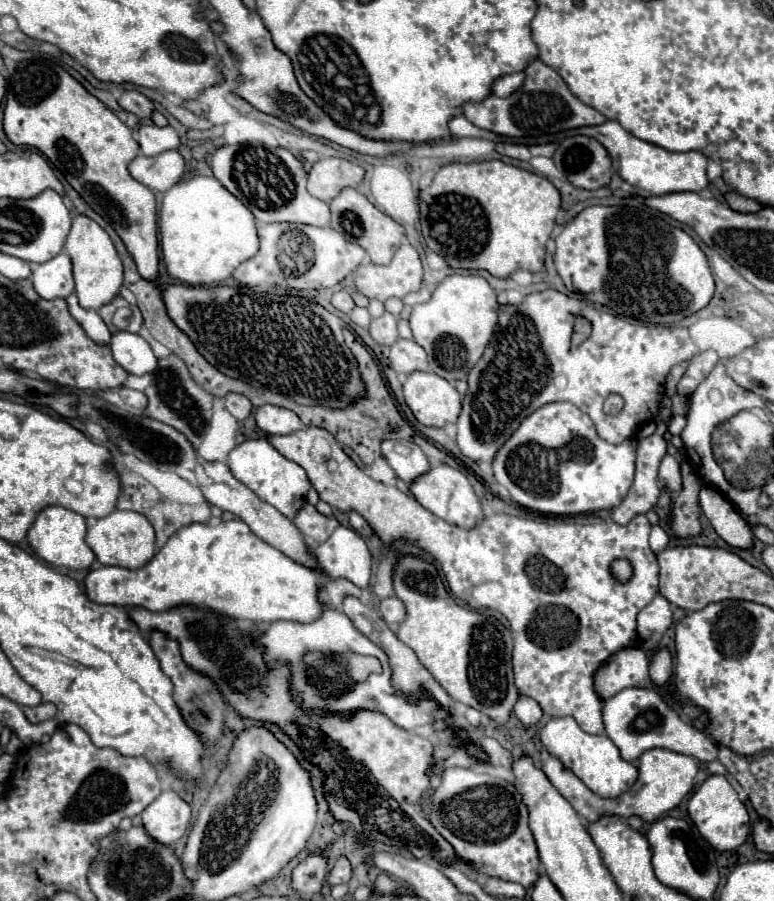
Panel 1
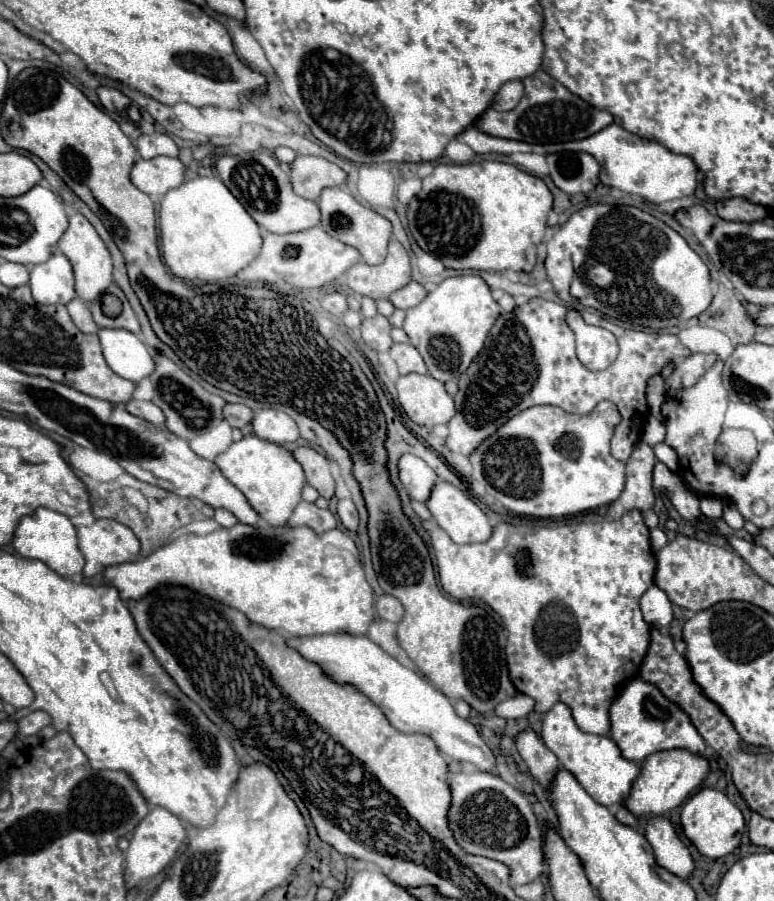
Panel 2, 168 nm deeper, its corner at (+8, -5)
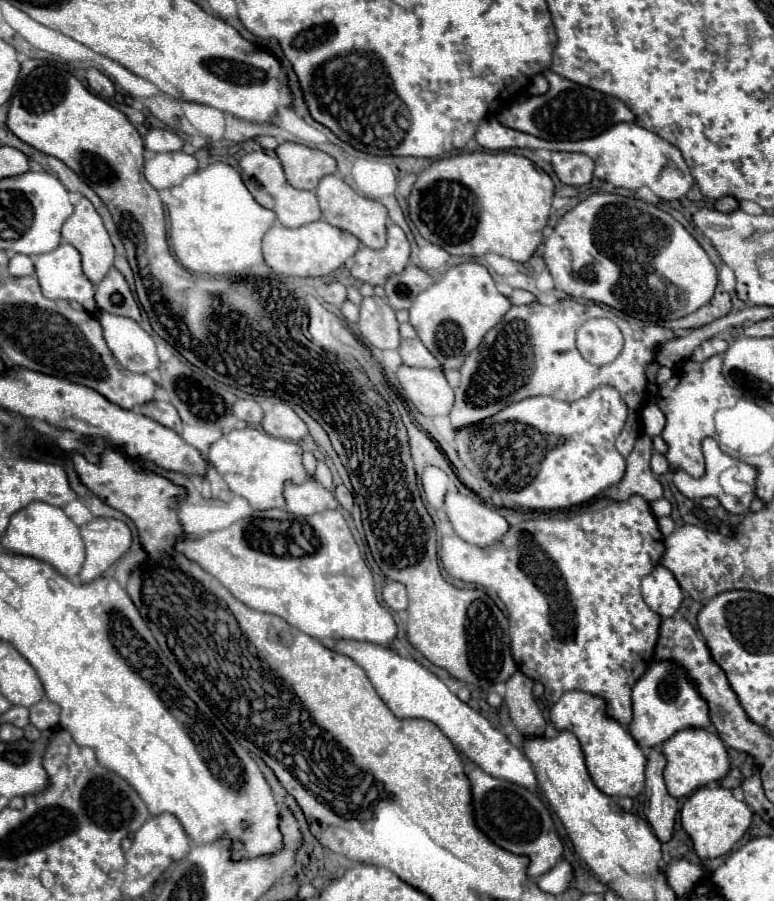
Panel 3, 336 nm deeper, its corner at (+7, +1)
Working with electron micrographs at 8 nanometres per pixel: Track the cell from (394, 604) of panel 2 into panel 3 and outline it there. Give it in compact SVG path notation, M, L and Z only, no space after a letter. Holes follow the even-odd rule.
M389 581L383 587L383 599L385 603L393 609L393 611L403 611L407 609L407 591L405 585L397 583L397 581Z

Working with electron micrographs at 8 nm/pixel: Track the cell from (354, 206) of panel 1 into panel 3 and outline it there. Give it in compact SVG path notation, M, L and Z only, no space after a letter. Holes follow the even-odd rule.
M325 175L317 185L317 199L321 205L323 219L343 231L353 233L363 245L371 249L383 249L385 247L385 231L387 231L387 209L379 201L367 199L357 195L341 177L337 175Z

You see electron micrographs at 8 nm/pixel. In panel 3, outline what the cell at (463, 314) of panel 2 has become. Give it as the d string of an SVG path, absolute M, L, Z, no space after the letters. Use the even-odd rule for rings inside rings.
M461 263L461 265L451 267L435 285L431 285L427 291L417 295L417 301L409 309L409 315L411 315L409 323L415 327L419 339L423 341L423 345L439 359L441 369L449 371L449 369L459 369L463 365L465 357L473 349L479 347L485 333L501 321L501 317L509 311L509 307L511 307L511 301L497 291L493 277L489 275L489 271L483 265L479 265L479 263Z

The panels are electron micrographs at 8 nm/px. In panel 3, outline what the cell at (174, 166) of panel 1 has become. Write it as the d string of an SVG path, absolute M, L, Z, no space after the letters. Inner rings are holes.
M183 151L157 153L145 163L145 177L155 189L169 189L179 185L187 175L197 169L197 159Z

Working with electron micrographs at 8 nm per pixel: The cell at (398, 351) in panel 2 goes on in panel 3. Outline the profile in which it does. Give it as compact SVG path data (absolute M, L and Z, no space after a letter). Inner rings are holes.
M403 339L399 347L399 355L409 367L439 367L439 361L429 353L429 349L419 339Z

